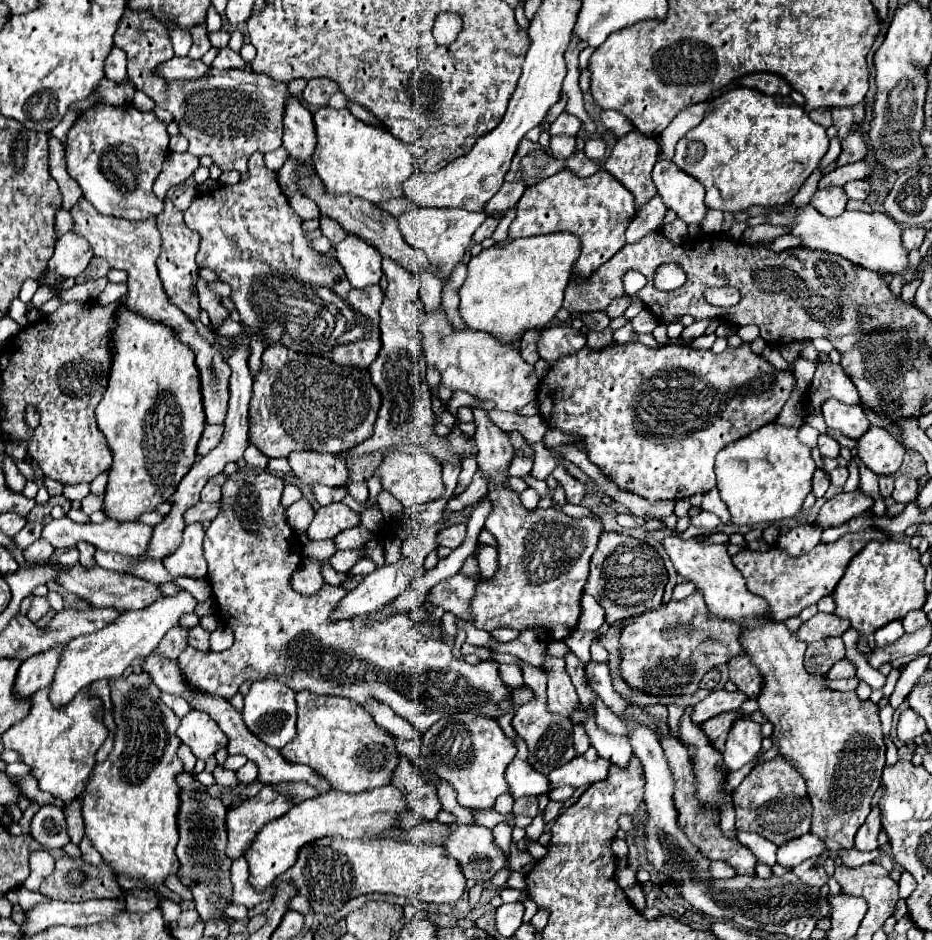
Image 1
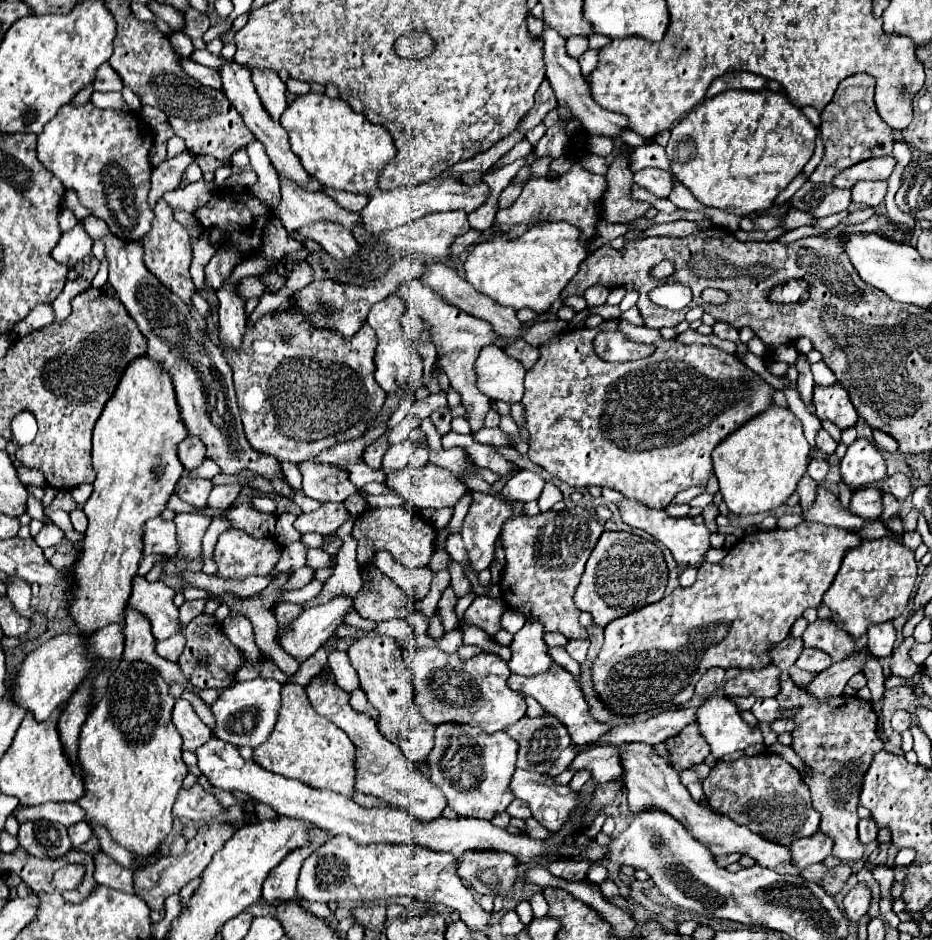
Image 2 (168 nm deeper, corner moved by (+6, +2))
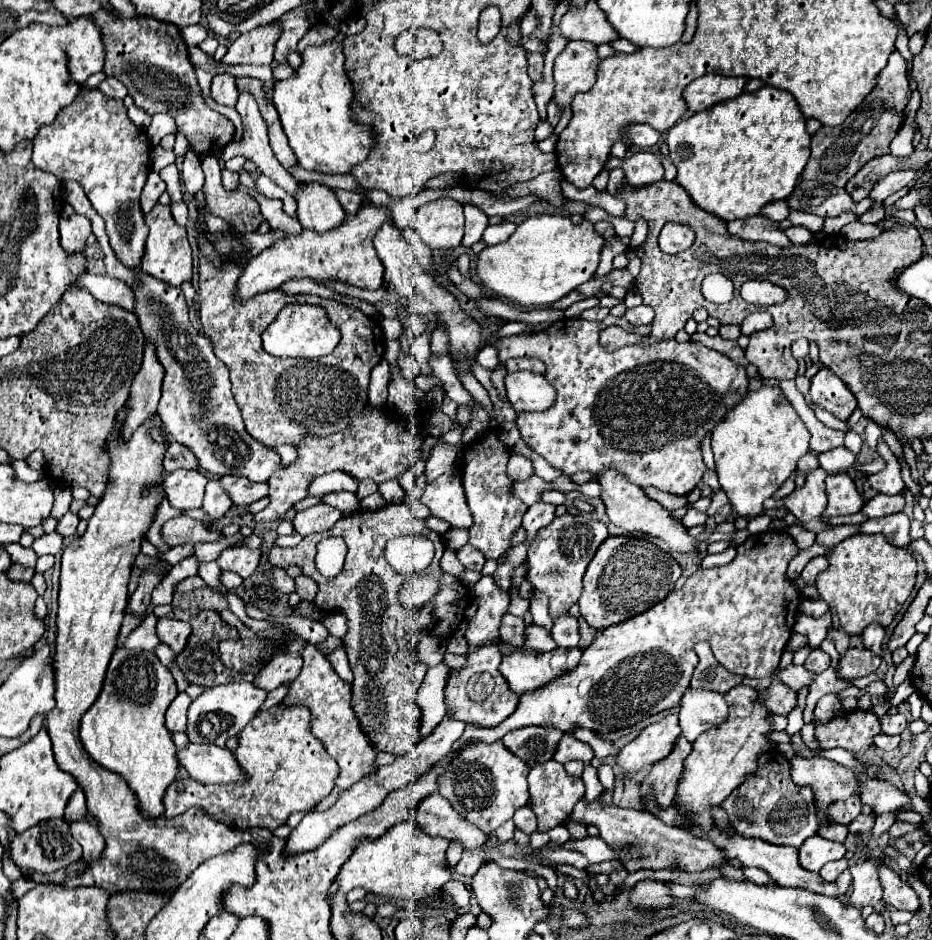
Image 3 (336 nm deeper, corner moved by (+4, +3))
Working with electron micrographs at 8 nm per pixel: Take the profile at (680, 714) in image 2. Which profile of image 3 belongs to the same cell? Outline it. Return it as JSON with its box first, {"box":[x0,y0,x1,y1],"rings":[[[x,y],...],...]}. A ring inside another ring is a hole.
{"box":[554,733,594,763],"rings":[[[566,733],[560,741],[558,741],[558,747],[554,751],[554,761],[558,763],[568,763],[572,759],[580,759],[584,763],[590,763],[594,759],[594,751],[590,749],[590,745],[578,741],[574,735]]]}

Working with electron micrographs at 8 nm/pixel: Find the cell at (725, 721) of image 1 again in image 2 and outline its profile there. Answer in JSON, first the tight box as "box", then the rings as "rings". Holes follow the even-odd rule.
{"box":[666,722,710,770],"rings":[[[696,722],[688,724],[676,738],[666,740],[666,748],[672,756],[672,764],[676,770],[692,768],[694,764],[704,762],[704,758],[710,754],[710,746]]]}

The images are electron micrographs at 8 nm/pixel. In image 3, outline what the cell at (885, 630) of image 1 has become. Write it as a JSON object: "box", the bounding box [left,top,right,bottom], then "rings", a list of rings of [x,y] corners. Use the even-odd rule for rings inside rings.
{"box":[862,623,884,655],"rings":[[[872,623],[862,631],[862,645],[876,655],[880,655],[882,651],[882,639],[884,639],[884,629],[878,623]]]}

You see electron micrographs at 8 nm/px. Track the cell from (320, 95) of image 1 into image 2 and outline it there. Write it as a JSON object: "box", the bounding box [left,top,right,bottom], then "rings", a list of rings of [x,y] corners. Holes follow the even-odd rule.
{"box":[286,78,310,96],"rings":[[[290,78],[288,82],[286,82],[286,86],[288,86],[288,94],[292,96],[304,96],[306,92],[310,92],[310,84],[308,82],[300,82],[300,80],[294,80],[294,78]]]}

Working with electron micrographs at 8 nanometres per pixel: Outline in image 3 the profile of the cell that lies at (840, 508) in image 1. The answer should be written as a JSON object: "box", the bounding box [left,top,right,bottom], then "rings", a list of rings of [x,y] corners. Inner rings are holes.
{"box":[862,495,904,519],"rings":[[[876,495],[874,499],[870,499],[864,507],[862,513],[870,519],[878,519],[878,517],[886,517],[892,513],[898,513],[904,509],[904,495]]]}

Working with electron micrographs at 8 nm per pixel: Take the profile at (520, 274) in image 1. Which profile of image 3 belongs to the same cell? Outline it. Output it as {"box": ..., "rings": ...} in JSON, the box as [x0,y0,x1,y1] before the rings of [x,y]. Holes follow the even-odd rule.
{"box":[478,215,604,309],"rings":[[[536,215],[520,223],[508,241],[486,247],[478,255],[478,277],[498,299],[530,309],[548,307],[592,279],[602,247],[604,239],[588,219],[572,223],[562,215]]]}

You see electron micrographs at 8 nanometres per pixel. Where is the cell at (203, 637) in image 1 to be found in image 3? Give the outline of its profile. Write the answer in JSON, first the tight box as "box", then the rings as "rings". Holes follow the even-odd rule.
{"box":[176,611,242,687],"rings":[[[200,611],[198,615],[192,617],[190,621],[192,625],[192,633],[188,637],[188,645],[186,649],[176,657],[178,661],[178,667],[182,669],[182,673],[186,675],[188,683],[196,683],[196,685],[202,685],[202,687],[216,687],[216,685],[222,685],[222,683],[232,683],[232,681],[240,681],[242,673],[238,671],[232,671],[232,669],[226,669],[220,661],[218,661],[218,641],[226,639],[226,637],[232,637],[232,639],[238,639],[238,629],[224,623],[224,619],[220,617],[220,613],[216,611]]]}

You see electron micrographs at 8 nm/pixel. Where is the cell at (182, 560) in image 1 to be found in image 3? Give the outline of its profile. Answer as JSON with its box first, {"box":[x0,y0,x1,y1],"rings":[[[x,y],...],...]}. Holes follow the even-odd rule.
{"box":[202,479,232,521],"rings":[[[218,479],[208,481],[208,485],[206,485],[206,495],[204,495],[204,505],[202,505],[202,509],[208,513],[208,517],[210,517],[212,521],[216,521],[216,519],[220,519],[230,507],[232,507],[230,495],[220,487]]]}

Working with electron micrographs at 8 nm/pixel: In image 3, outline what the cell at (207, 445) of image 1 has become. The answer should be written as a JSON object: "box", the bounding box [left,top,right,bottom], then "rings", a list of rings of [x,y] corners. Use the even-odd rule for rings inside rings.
{"box":[162,441,198,473],"rings":[[[172,441],[170,447],[166,449],[162,463],[166,473],[172,473],[176,469],[198,469],[198,459],[194,457],[194,453],[190,453],[190,449],[178,445],[176,441]]]}

